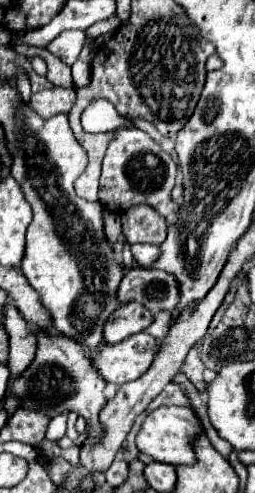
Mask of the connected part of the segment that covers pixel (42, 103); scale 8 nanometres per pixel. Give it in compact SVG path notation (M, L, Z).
M48 88L32 94L30 106L42 116L42 118L52 118L56 114L66 114L76 102L76 92L70 88Z

